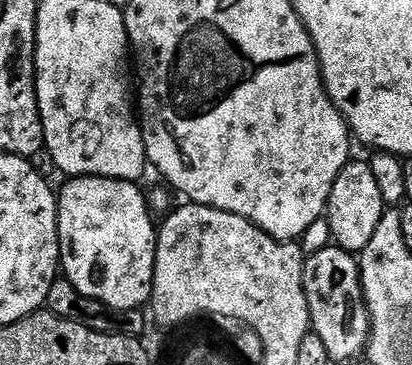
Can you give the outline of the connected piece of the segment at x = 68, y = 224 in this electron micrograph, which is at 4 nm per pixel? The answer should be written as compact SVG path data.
M72 177L65 182L67 185L57 190L58 198L58 238L62 244L62 251L65 257L64 277L71 287L82 297L88 300L98 301L107 310L122 309L122 311L141 310L145 301L151 300L154 291L154 260L156 259L156 247L158 246L158 235L156 232L156 221L150 218L150 209L146 206L146 197L137 188L133 181L117 181L111 177Z

